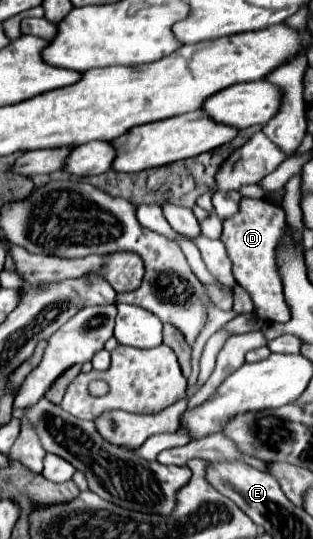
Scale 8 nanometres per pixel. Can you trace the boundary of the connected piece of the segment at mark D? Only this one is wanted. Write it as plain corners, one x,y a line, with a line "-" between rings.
242,197
238,215
224,219
224,231
220,241
226,245
228,257
232,261
232,275
236,283
250,295
254,303
254,313
268,323
290,321
290,307
284,299
282,277
278,275
278,245
286,229
284,209
268,199
248,199

